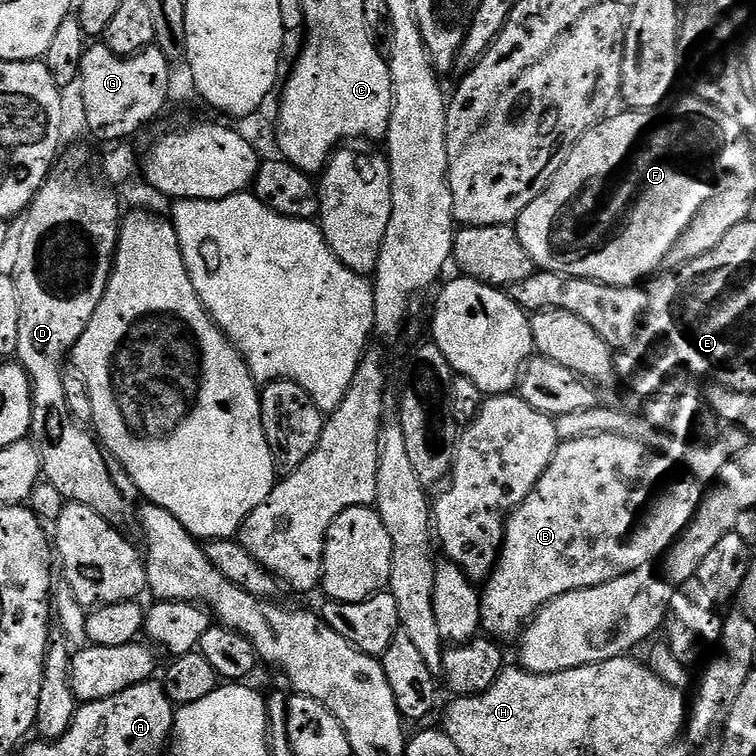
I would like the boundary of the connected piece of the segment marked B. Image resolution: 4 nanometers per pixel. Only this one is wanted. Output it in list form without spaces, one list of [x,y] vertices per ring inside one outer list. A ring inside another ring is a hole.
[[[598,432],[591,436],[579,436],[573,440],[565,440],[557,443],[556,452],[550,458],[546,470],[538,478],[538,482],[532,487],[532,492],[520,504],[507,513],[506,523],[502,533],[502,543],[498,548],[498,555],[493,563],[492,571],[488,573],[483,581],[482,591],[478,596],[478,615],[481,629],[489,632],[497,641],[506,636],[519,635],[524,625],[535,616],[538,609],[549,604],[554,598],[558,598],[567,592],[582,590],[590,586],[598,586],[610,582],[627,572],[638,570],[638,566],[651,564],[661,554],[668,551],[668,547],[676,541],[677,536],[687,528],[688,523],[696,514],[696,505],[702,499],[701,489],[696,489],[697,485],[691,479],[683,480],[675,472],[673,461],[667,455],[659,456],[656,452],[647,452],[636,440],[627,440],[627,435],[613,434],[611,432]]]

